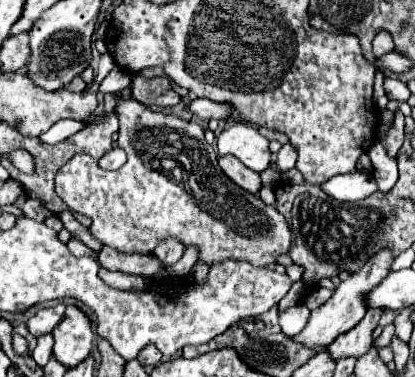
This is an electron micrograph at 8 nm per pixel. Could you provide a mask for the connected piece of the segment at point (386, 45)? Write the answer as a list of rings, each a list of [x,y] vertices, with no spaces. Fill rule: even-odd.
[[[381,30],[374,38],[372,42],[372,48],[374,52],[374,56],[376,58],[380,58],[380,56],[384,56],[386,52],[391,52],[394,50],[394,42],[392,37],[385,30]]]

